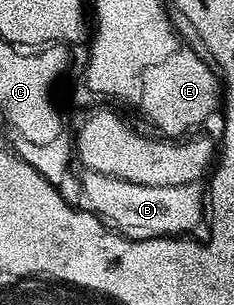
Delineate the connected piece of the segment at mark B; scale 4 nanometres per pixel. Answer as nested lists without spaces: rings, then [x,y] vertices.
[[[83,168],[80,173],[85,194],[91,203],[91,210],[111,230],[120,231],[127,241],[147,241],[153,237],[185,238],[189,235],[195,241],[203,243],[212,236],[212,221],[208,216],[207,206],[204,204],[204,189],[198,181],[182,183],[180,186],[144,186],[140,183],[129,182],[128,179],[114,178],[112,175],[101,174]]]

